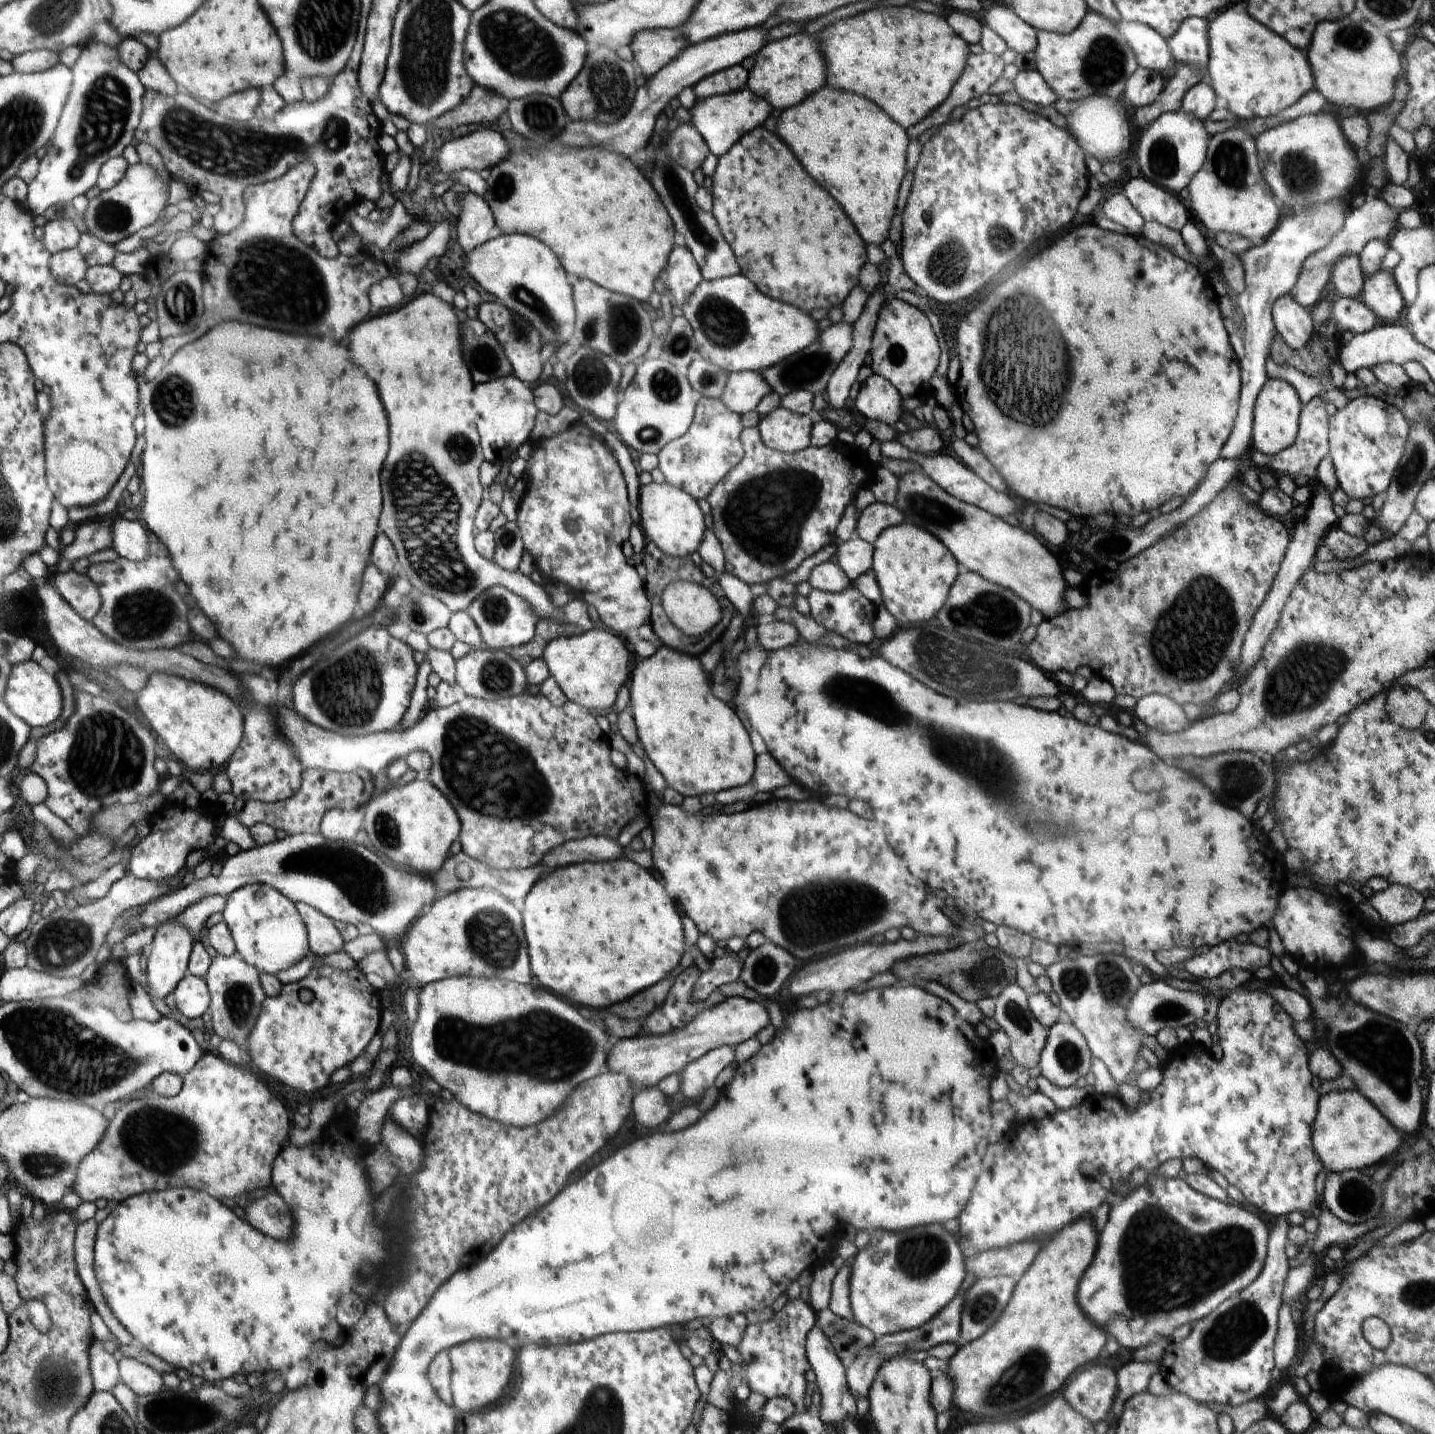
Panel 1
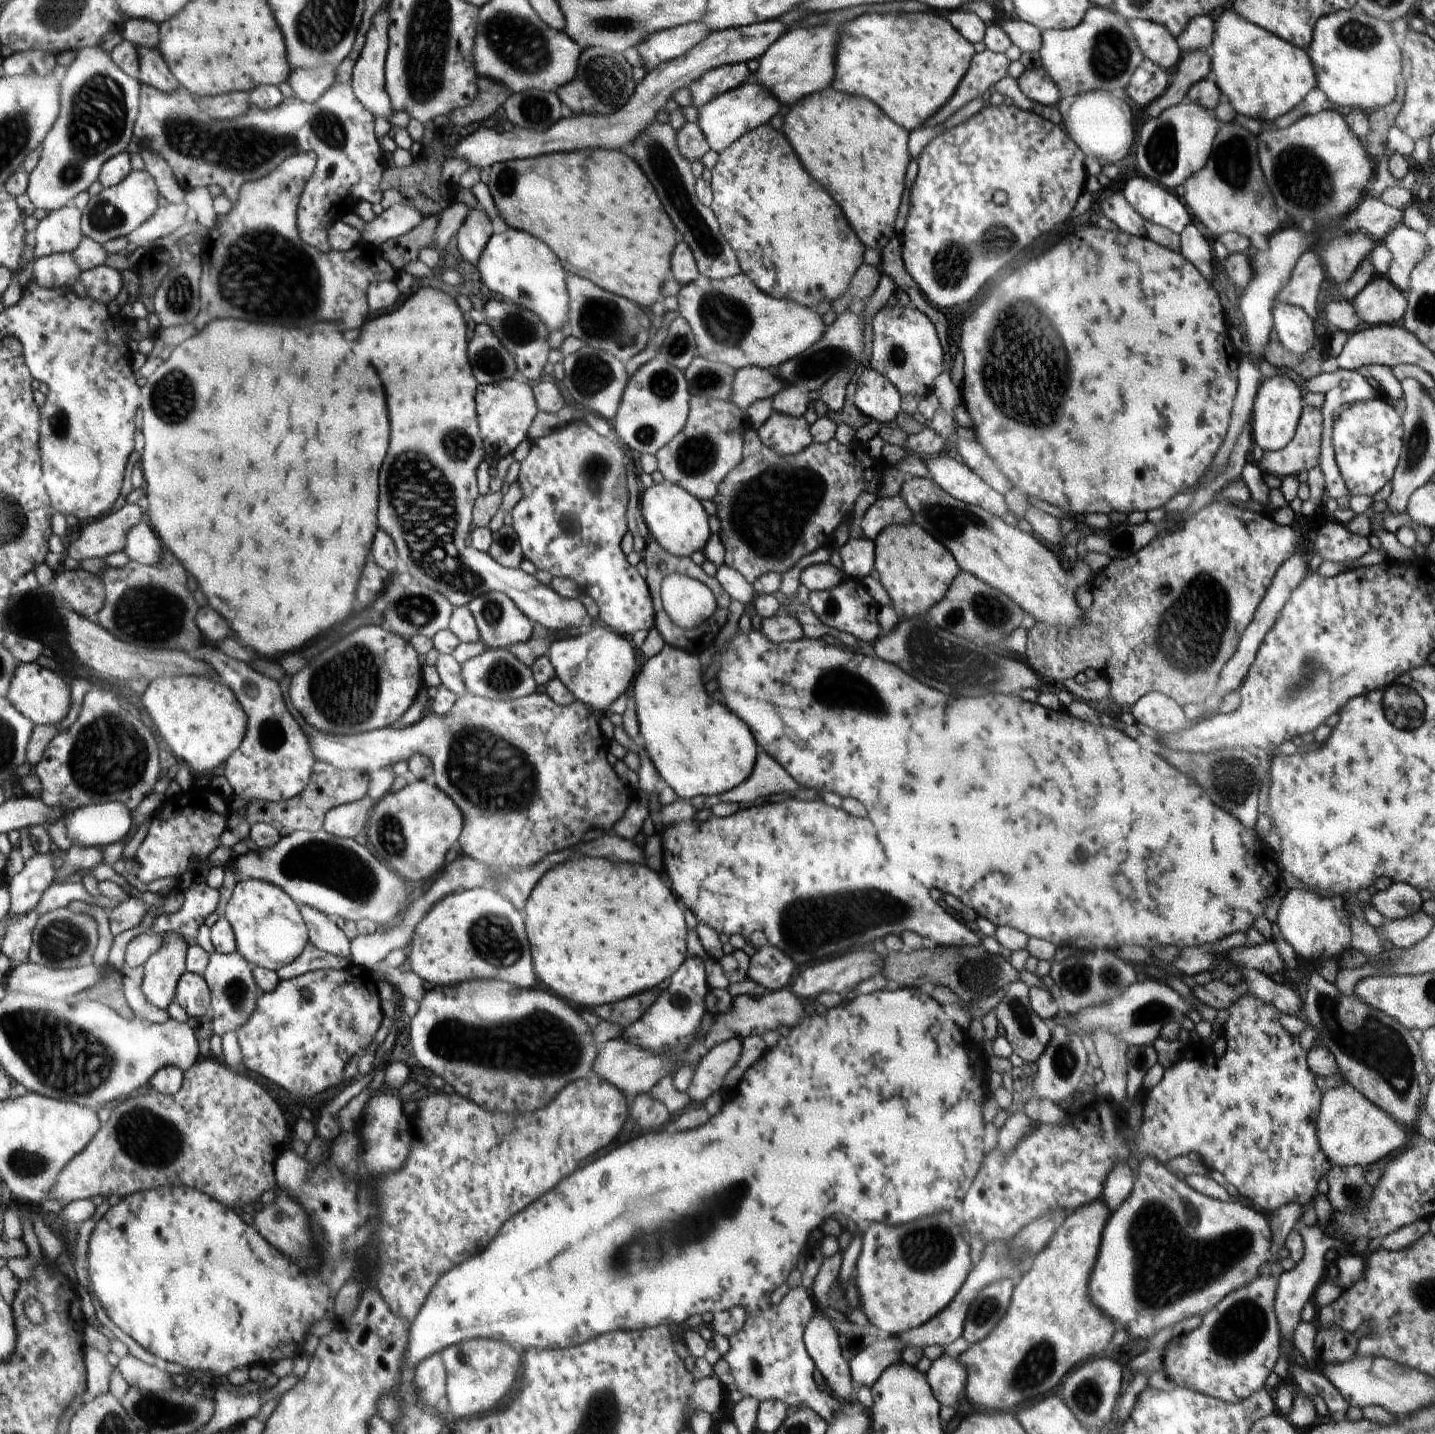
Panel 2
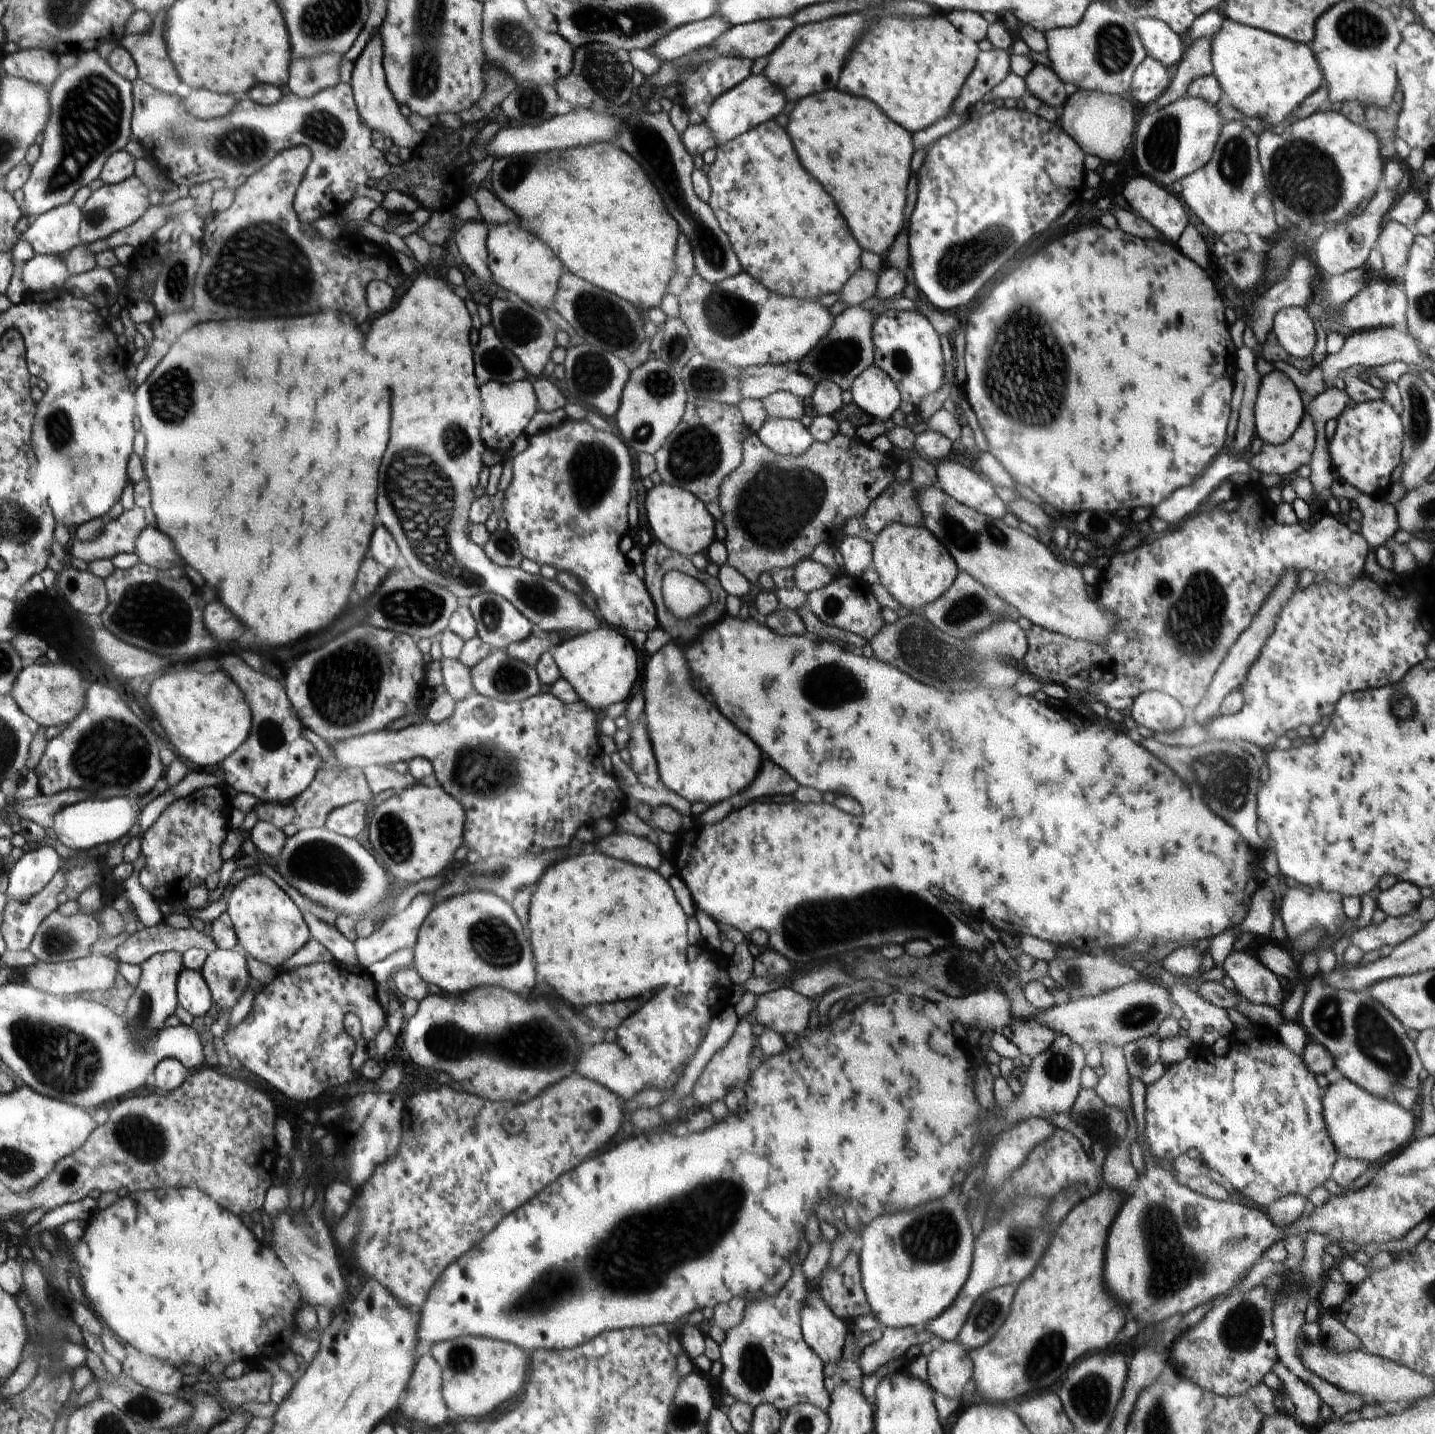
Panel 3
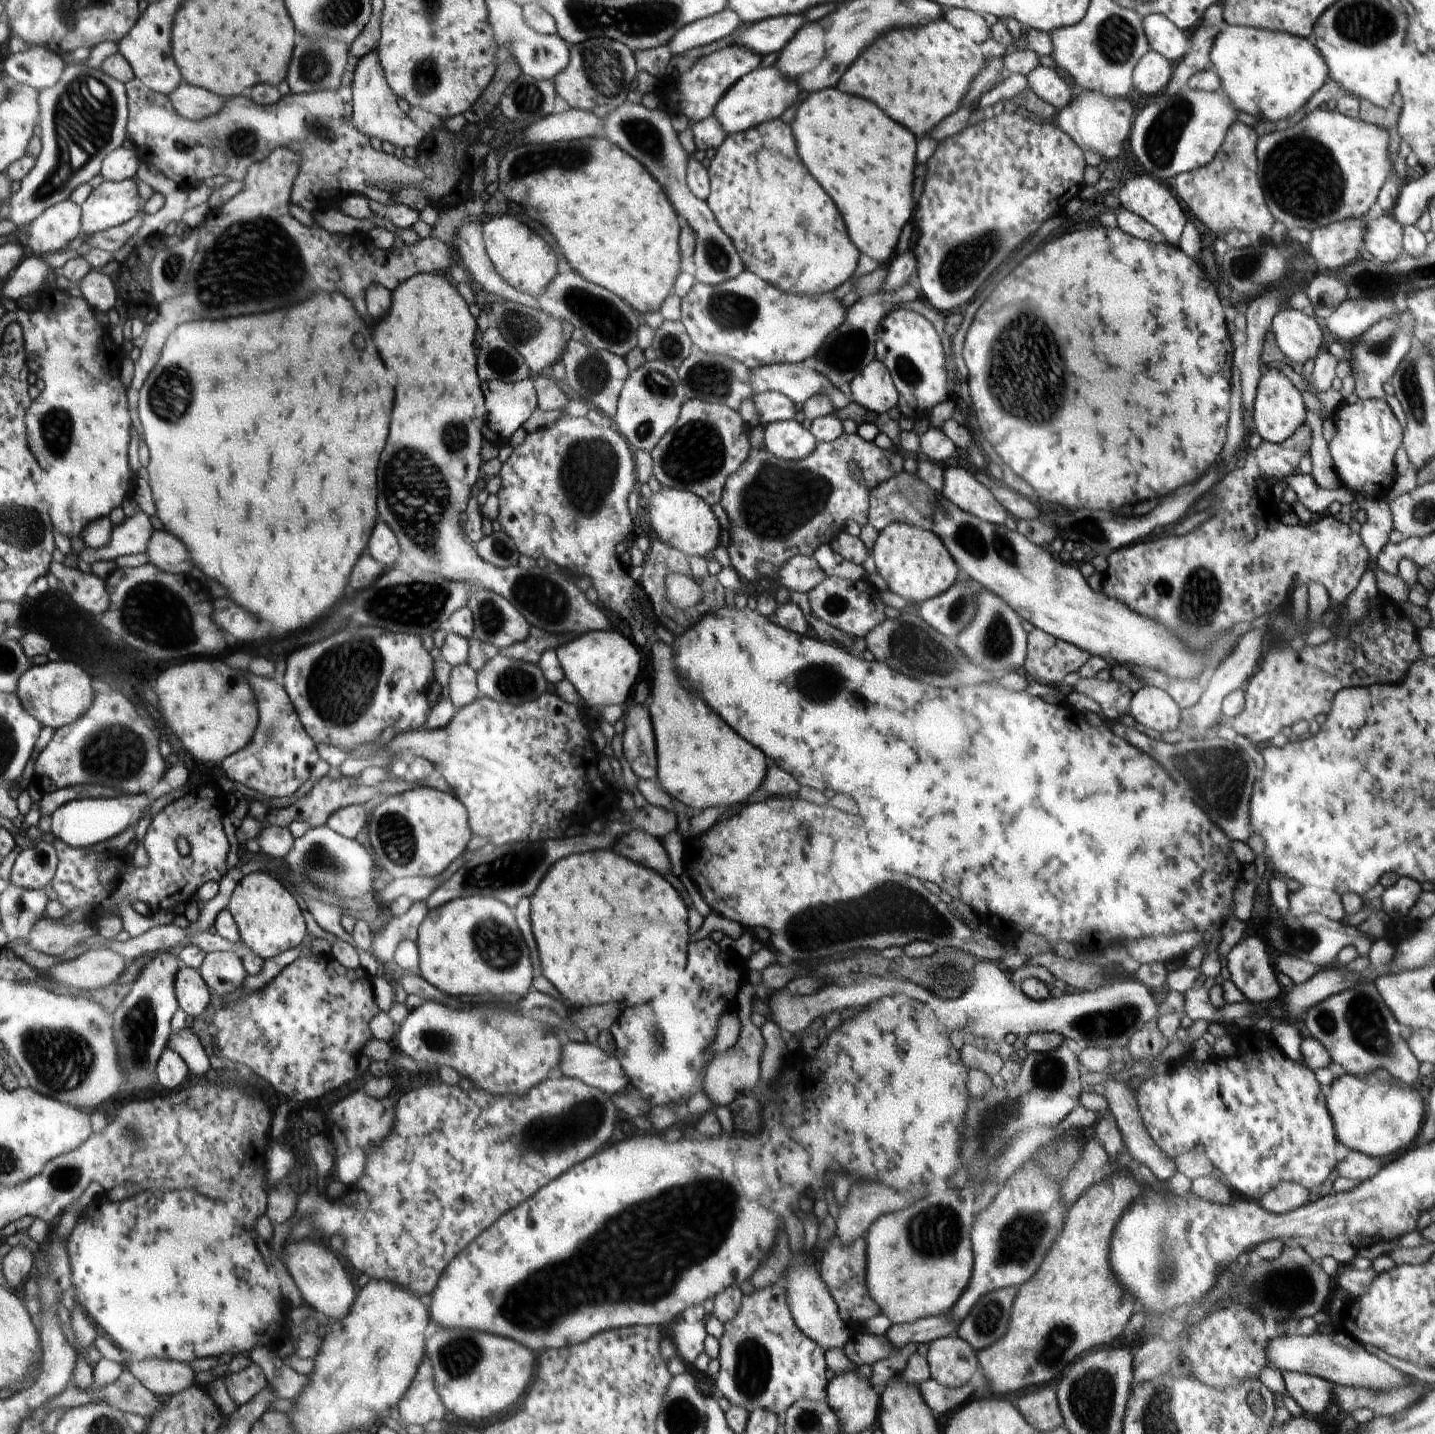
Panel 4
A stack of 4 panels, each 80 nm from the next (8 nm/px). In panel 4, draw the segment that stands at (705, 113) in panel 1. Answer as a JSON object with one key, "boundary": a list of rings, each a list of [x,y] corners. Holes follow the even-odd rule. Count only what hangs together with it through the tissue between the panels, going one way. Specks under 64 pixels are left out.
{"boundary":[[[773,66],[770,68],[754,69],[748,73],[718,102],[714,116],[722,124],[727,136],[744,132],[753,126],[778,119],[778,116],[790,107],[790,102],[798,94],[798,89],[793,81],[788,81],[781,76]]]}

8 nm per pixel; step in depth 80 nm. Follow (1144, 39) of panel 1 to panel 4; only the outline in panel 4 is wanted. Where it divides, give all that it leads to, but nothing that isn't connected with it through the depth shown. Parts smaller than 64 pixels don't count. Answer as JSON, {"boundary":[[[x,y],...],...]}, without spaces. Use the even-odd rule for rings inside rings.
{"boundary":[[[1152,13],[1142,19],[1142,26],[1151,50],[1169,61],[1178,60],[1188,52],[1190,40],[1164,15]]]}

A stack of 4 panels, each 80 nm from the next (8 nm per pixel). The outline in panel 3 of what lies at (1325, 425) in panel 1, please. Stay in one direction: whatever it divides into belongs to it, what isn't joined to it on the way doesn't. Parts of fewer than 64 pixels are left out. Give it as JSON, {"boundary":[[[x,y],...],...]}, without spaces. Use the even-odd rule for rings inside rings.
{"boundary":[[[1305,412],[1290,440],[1278,446],[1262,445],[1260,452],[1252,456],[1250,465],[1254,468],[1254,475],[1249,476],[1244,485],[1238,486],[1239,493],[1232,497],[1240,502],[1238,510],[1223,512],[1213,508],[1208,514],[1194,514],[1189,516],[1180,530],[1174,530],[1168,536],[1160,536],[1150,544],[1142,543],[1126,554],[1116,554],[1110,560],[1094,585],[1099,594],[1097,602],[1119,619],[1117,628],[1129,641],[1125,648],[1130,648],[1128,656],[1132,662],[1110,660],[1106,647],[1088,641],[1077,641],[1050,632],[1044,627],[1032,625],[1026,631],[1029,647],[1021,665],[1033,678],[1045,684],[1055,683],[1062,686],[1065,686],[1068,678],[1078,675],[1080,670],[1088,670],[1090,666],[1109,668],[1114,671],[1114,680],[1110,683],[1103,680],[1091,682],[1086,693],[1088,697],[1103,702],[1108,709],[1114,708],[1122,714],[1127,713],[1139,694],[1152,690],[1169,694],[1186,710],[1197,707],[1231,646],[1250,626],[1267,596],[1288,571],[1294,571],[1299,576],[1303,570],[1312,569],[1315,574],[1324,572],[1326,581],[1347,585],[1352,577],[1365,568],[1366,557],[1372,548],[1360,533],[1352,532],[1346,526],[1344,517],[1324,513],[1310,530],[1304,528],[1300,522],[1280,525],[1272,516],[1276,505],[1272,509],[1260,506],[1252,495],[1260,473],[1279,474],[1285,478],[1297,474],[1303,464],[1309,464],[1316,446],[1316,435],[1314,421]]]}

